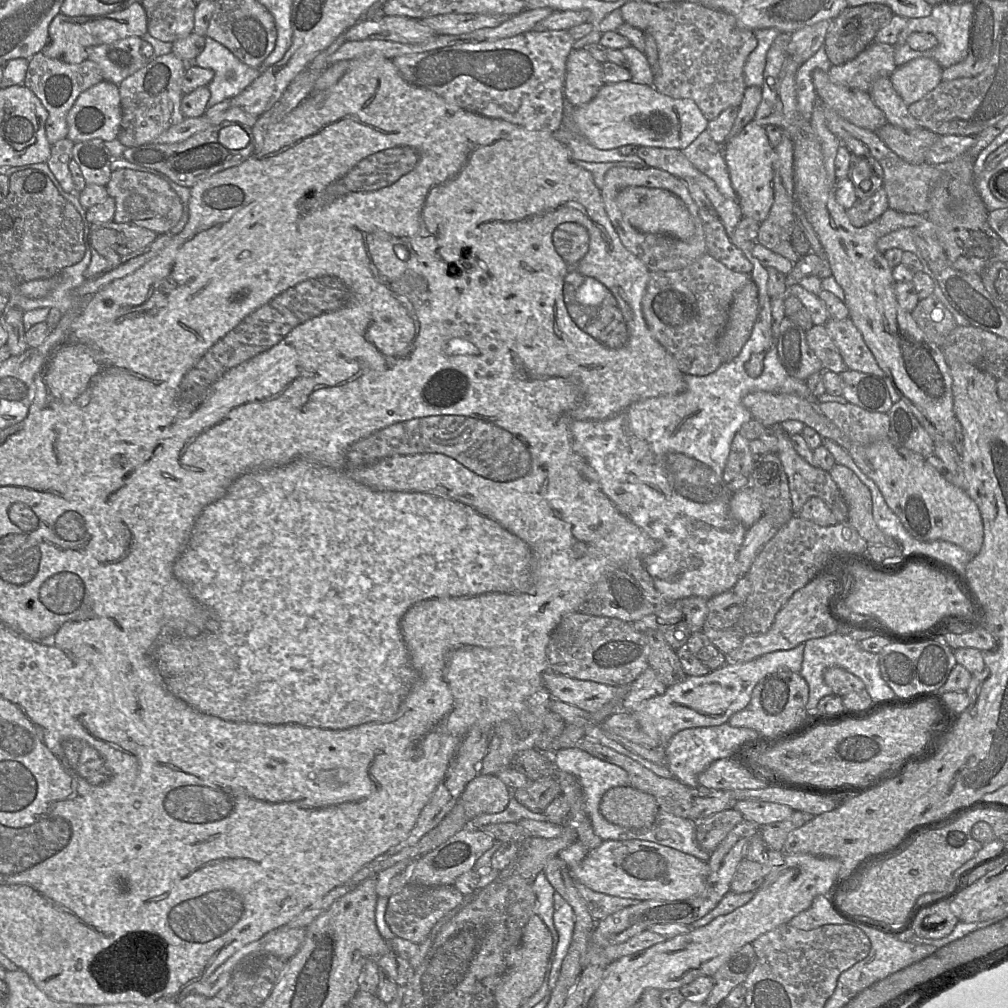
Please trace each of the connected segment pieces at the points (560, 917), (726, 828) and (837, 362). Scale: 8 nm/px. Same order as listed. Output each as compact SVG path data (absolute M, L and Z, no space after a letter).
M558 892L554 893L553 904L553 921L558 932L559 940L556 949L556 955L549 972L549 995L558 980L561 965L568 953L575 926L574 911L572 907L567 903L567 901Z
M733 808L720 811L696 823L695 839L703 850L712 853L743 820L742 814Z
M824 324L813 325L807 330L806 341L825 371L839 374L847 370L840 351L829 336Z

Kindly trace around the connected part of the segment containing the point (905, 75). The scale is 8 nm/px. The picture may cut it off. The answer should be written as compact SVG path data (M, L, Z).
M920 57L898 66L889 77L897 94L910 106L937 87L942 71L934 59Z

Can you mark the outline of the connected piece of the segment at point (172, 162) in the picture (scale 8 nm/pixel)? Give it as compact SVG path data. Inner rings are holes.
M222 122L216 126L197 132L182 142L150 143L136 147L127 147L123 158L139 166L151 168L167 175L176 184L191 188L199 181L225 169L243 163L254 153L254 137L251 127L241 125L249 137L249 143L244 148L230 150L218 142L221 129L236 122Z

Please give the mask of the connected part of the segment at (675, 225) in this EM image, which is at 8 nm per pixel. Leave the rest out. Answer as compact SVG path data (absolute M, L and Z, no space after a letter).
M627 187L621 190L616 203L625 220L643 233L667 234L682 241L689 240L695 225L685 203L672 192L648 187Z

